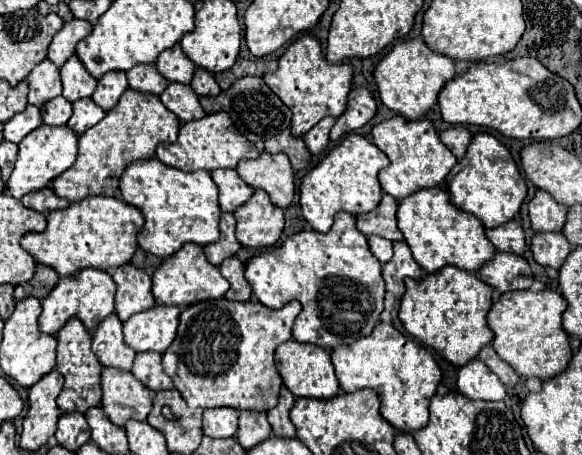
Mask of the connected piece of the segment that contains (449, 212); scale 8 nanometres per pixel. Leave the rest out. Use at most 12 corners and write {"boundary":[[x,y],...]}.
{"boundary":[[442,187],[398,201],[398,229],[428,273],[496,253]]}

